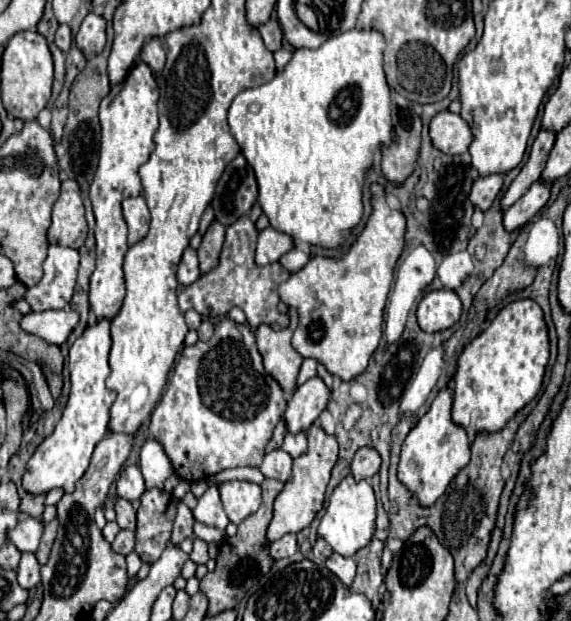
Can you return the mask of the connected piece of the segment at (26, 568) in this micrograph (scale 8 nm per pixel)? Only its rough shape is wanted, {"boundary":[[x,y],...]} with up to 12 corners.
{"boundary":[[23,553],[17,581],[33,589],[41,581],[39,563],[33,553]]}

